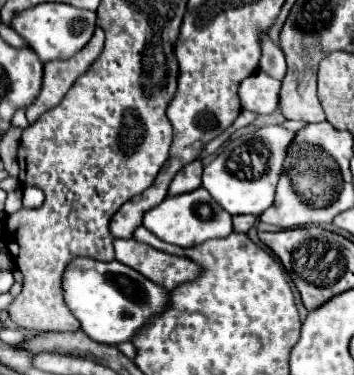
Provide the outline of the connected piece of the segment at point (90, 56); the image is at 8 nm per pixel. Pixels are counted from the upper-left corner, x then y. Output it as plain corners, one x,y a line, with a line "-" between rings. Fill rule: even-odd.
96,28
92,40
80,52
76,52
74,56
66,60
52,60
44,64
42,92
38,94
38,100
34,100
34,104
30,104
26,112
26,118
30,124
36,122
40,114
54,108
64,98
64,94
74,84
74,80
82,76
86,68
100,56
102,48
104,48
104,32

